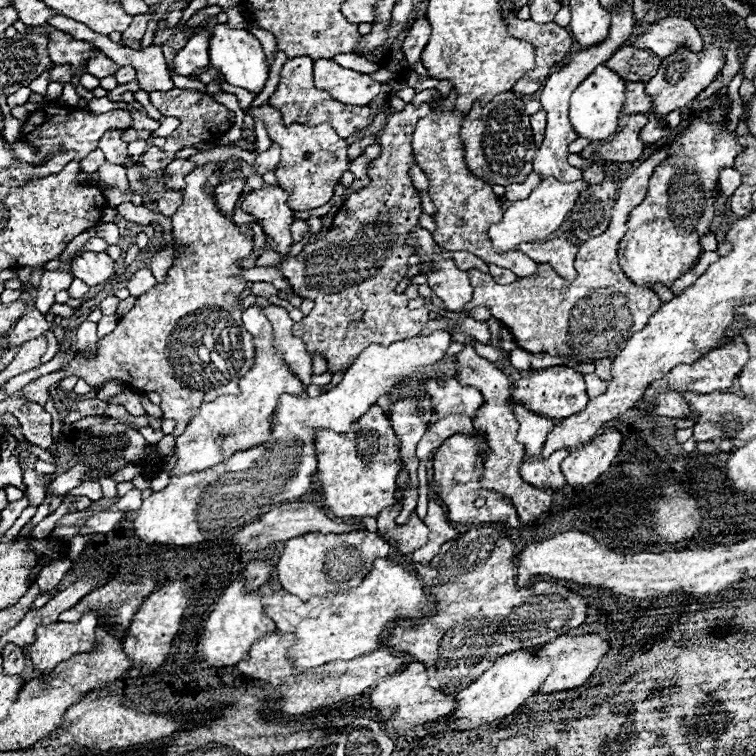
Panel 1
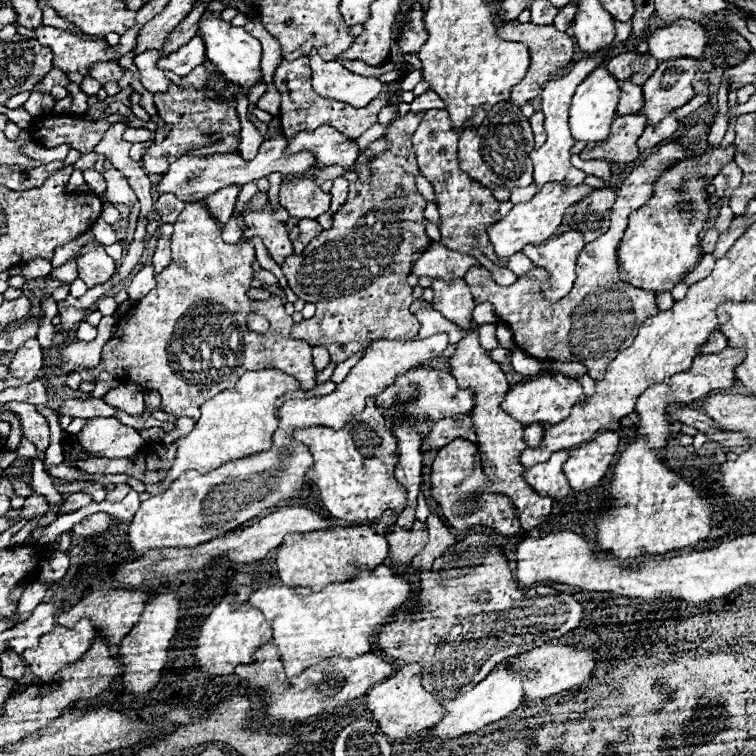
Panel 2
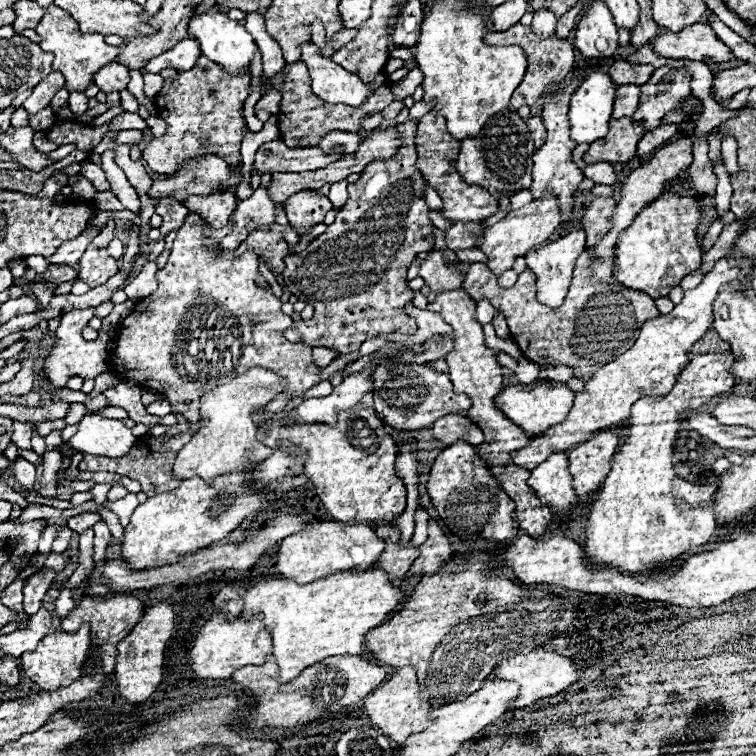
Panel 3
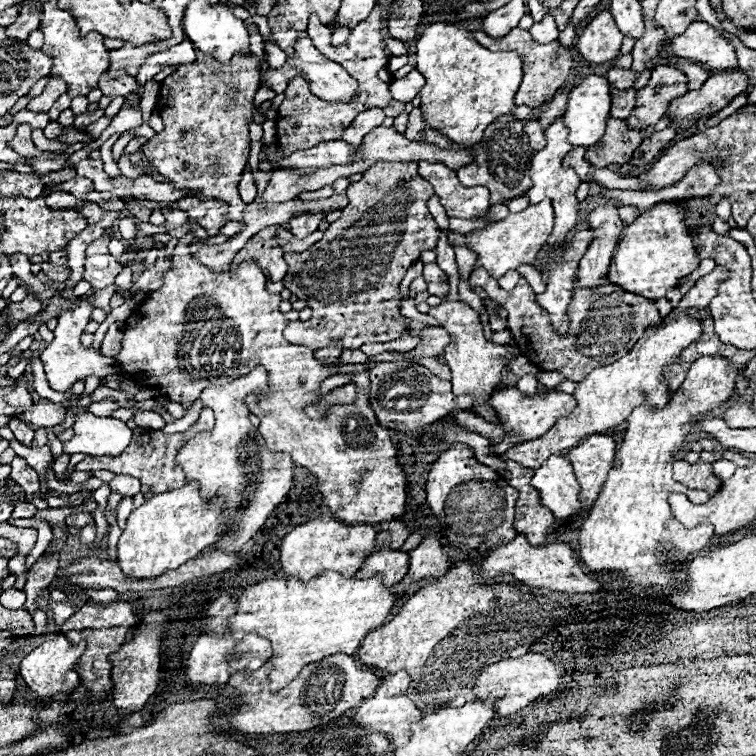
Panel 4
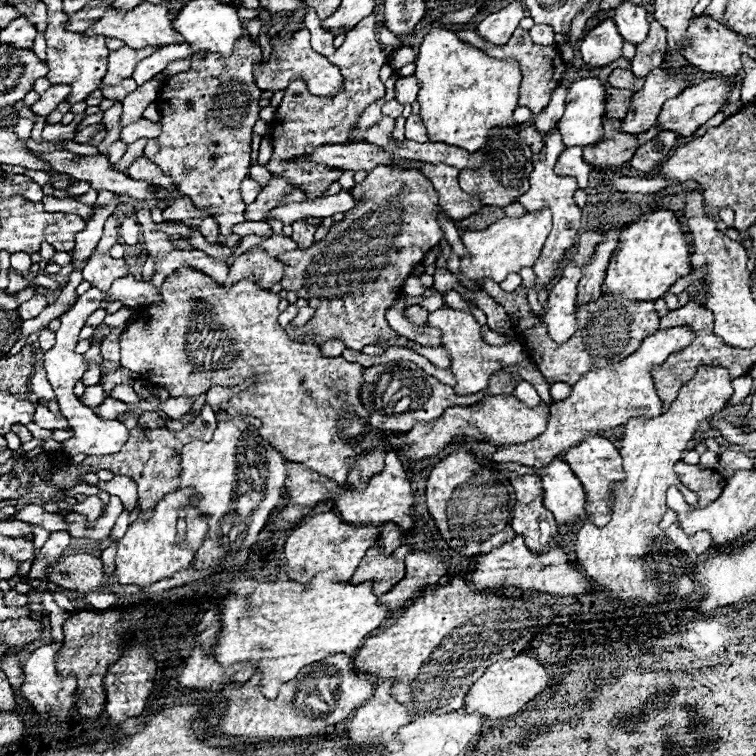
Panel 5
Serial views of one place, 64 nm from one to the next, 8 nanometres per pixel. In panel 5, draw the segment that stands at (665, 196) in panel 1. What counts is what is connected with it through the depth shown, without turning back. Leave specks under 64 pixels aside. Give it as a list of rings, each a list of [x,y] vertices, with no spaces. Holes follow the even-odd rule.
[[[654,210],[624,228],[618,238],[618,248],[612,252],[610,266],[614,270],[606,270],[606,278],[602,284],[606,292],[622,294],[630,300],[662,298],[678,278],[692,272],[690,246],[674,212]]]

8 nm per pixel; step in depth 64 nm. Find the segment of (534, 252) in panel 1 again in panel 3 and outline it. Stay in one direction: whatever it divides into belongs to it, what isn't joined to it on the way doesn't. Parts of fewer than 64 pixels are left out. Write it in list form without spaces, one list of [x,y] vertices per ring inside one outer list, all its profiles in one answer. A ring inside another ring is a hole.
[[[576,230],[576,232],[570,232],[570,234],[554,240],[554,242],[544,244],[538,250],[530,250],[526,254],[528,268],[534,270],[534,274],[538,276],[538,300],[542,304],[546,304],[550,308],[558,308],[564,302],[564,298],[568,294],[568,288],[570,288],[574,264],[576,264],[578,256],[584,252],[584,238],[586,238],[586,232]]]

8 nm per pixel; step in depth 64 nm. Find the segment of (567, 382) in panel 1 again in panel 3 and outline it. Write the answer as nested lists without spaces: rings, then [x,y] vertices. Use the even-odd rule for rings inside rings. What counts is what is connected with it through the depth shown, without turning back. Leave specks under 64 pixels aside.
[[[538,380],[530,388],[522,388],[520,384],[506,388],[502,394],[496,396],[496,406],[506,416],[510,416],[510,420],[514,424],[518,424],[528,436],[538,436],[538,434],[546,432],[550,426],[560,424],[562,420],[566,420],[566,416],[568,416],[568,412],[572,408],[574,396],[576,396],[576,392],[570,390],[564,382],[544,382],[544,380]]]

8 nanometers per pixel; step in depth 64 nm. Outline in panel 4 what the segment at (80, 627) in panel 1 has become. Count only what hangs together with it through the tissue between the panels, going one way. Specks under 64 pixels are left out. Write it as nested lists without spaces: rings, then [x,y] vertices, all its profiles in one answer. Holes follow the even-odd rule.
[[[64,634],[52,636],[50,640],[42,642],[38,648],[34,648],[30,654],[26,654],[22,658],[20,664],[20,674],[24,678],[24,682],[28,684],[28,688],[32,692],[36,692],[38,700],[46,700],[50,696],[54,696],[56,692],[70,692],[74,686],[80,684],[78,672],[76,672],[76,662],[78,656],[82,656],[82,652],[86,650],[86,642],[80,640],[78,644],[72,644]]]

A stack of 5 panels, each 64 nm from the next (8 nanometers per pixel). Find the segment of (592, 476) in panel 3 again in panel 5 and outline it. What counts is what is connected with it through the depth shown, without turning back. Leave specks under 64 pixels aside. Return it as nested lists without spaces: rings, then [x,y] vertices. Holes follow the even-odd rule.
[[[590,436],[586,440],[582,440],[582,444],[578,444],[576,448],[570,448],[564,456],[564,460],[570,464],[572,472],[578,476],[578,480],[584,486],[586,492],[586,512],[588,512],[588,520],[592,520],[598,526],[604,526],[610,520],[610,500],[608,500],[608,490],[610,484],[616,480],[624,478],[622,472],[622,462],[620,462],[620,454],[616,450],[616,446],[602,436]]]

